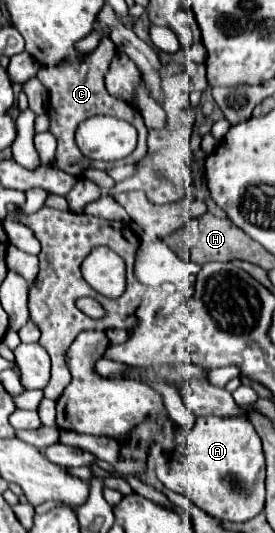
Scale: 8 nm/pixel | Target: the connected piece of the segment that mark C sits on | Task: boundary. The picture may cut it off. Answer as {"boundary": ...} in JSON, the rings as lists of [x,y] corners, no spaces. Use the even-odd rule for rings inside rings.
{"boundary":[[[104,36],[104,38],[100,40],[100,44],[98,44],[92,52],[80,56],[78,60],[64,62],[64,64],[60,64],[60,66],[41,67],[36,75],[42,84],[48,88],[48,92],[50,92],[50,102],[48,102],[50,108],[48,108],[48,110],[50,110],[50,114],[52,114],[52,110],[54,110],[54,118],[56,118],[56,124],[50,124],[50,132],[58,138],[58,150],[56,150],[54,166],[56,166],[58,170],[64,170],[64,172],[76,176],[76,178],[80,178],[80,176],[82,176],[82,170],[88,168],[88,166],[104,170],[104,168],[110,168],[110,166],[136,164],[138,160],[142,160],[142,158],[146,156],[146,134],[148,134],[148,130],[146,130],[146,126],[144,126],[144,120],[142,120],[140,112],[138,112],[136,108],[132,108],[130,104],[124,104],[122,100],[112,98],[112,96],[108,94],[108,90],[106,90],[106,84],[104,84],[104,76],[106,76],[108,66],[110,66],[110,62],[112,62],[114,56],[116,56],[116,46],[114,46],[114,42],[112,42],[108,36]],[[96,114],[122,118],[122,120],[130,122],[130,124],[138,130],[138,144],[140,144],[140,146],[138,146],[128,158],[124,158],[124,162],[118,162],[118,164],[96,162],[96,160],[86,158],[86,156],[78,150],[74,132],[76,132],[76,128],[78,128],[80,122],[84,122],[84,120],[88,120],[90,116],[96,116]]]}

